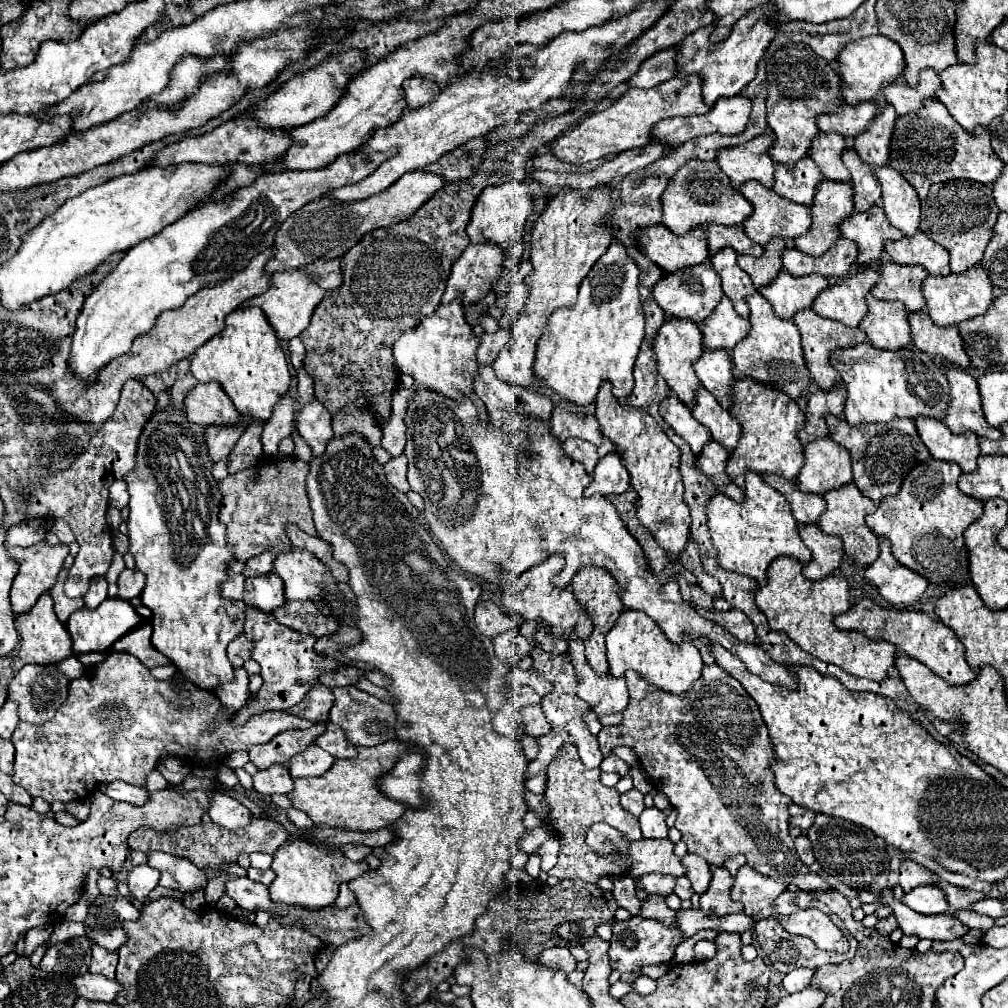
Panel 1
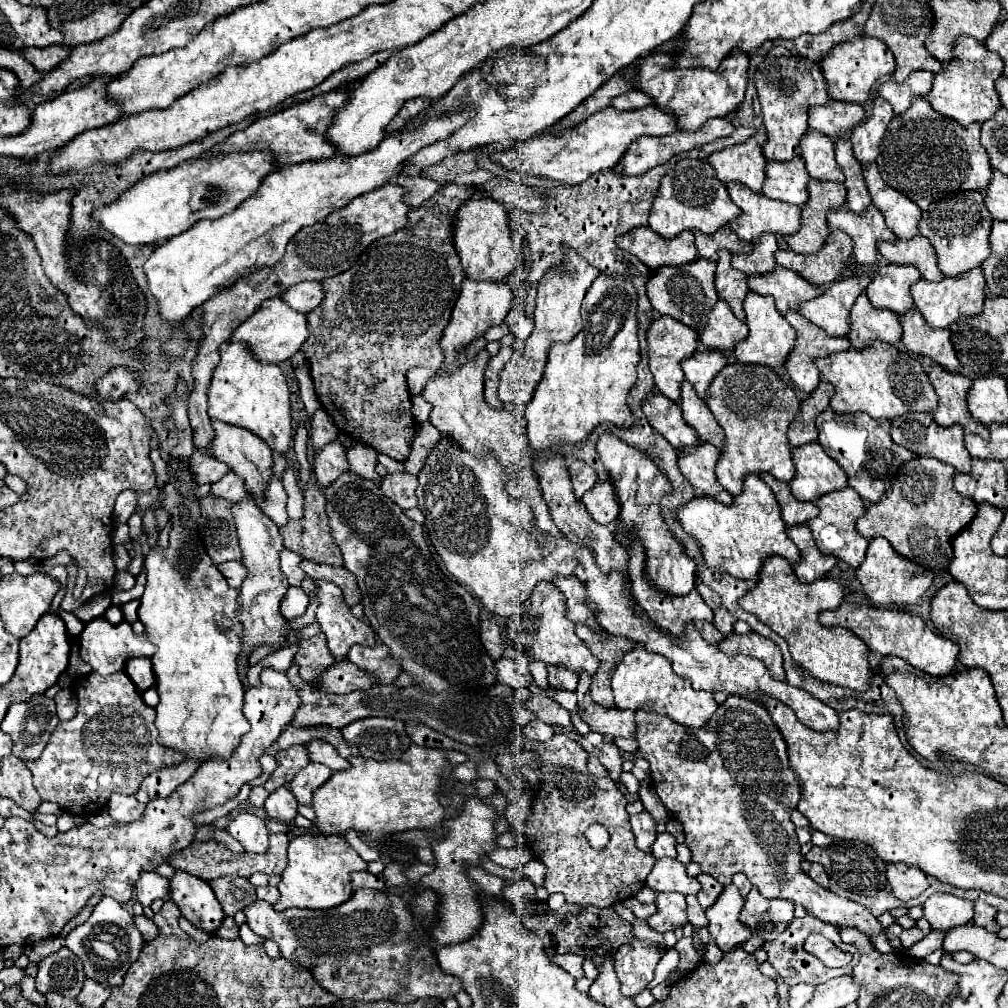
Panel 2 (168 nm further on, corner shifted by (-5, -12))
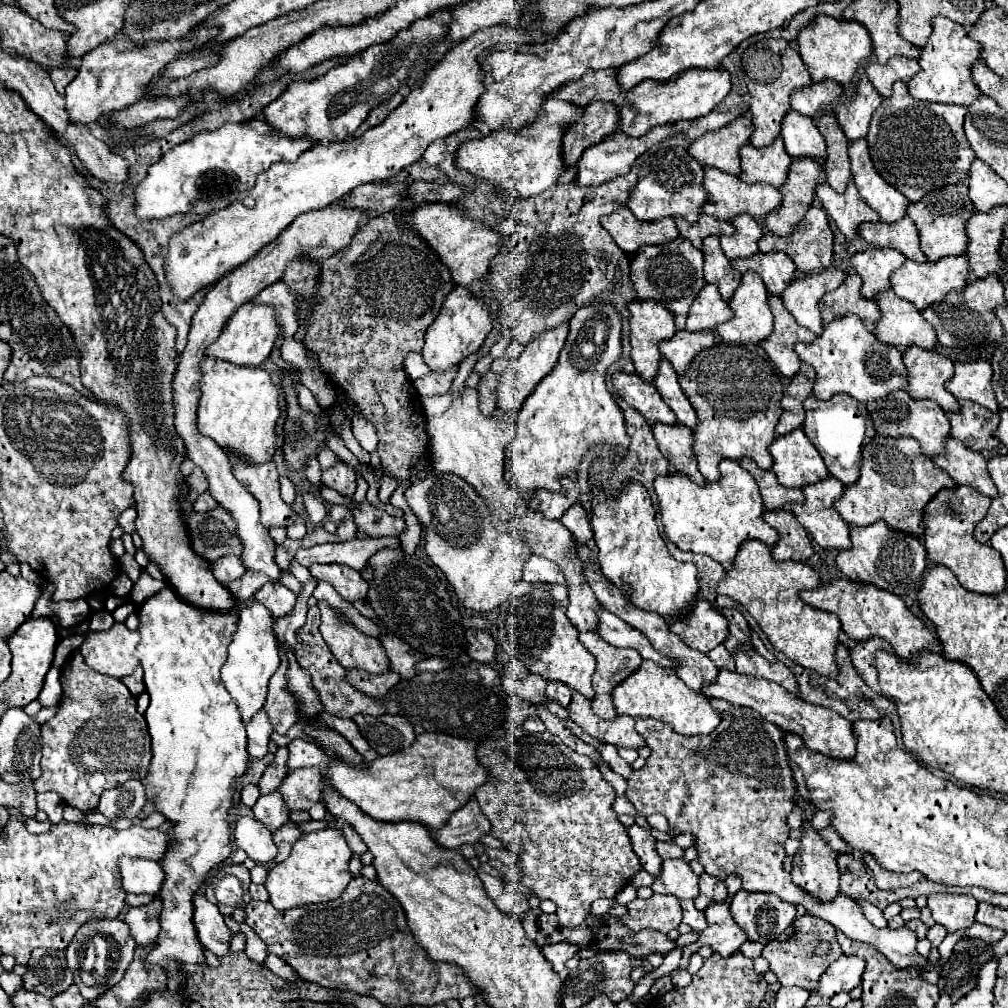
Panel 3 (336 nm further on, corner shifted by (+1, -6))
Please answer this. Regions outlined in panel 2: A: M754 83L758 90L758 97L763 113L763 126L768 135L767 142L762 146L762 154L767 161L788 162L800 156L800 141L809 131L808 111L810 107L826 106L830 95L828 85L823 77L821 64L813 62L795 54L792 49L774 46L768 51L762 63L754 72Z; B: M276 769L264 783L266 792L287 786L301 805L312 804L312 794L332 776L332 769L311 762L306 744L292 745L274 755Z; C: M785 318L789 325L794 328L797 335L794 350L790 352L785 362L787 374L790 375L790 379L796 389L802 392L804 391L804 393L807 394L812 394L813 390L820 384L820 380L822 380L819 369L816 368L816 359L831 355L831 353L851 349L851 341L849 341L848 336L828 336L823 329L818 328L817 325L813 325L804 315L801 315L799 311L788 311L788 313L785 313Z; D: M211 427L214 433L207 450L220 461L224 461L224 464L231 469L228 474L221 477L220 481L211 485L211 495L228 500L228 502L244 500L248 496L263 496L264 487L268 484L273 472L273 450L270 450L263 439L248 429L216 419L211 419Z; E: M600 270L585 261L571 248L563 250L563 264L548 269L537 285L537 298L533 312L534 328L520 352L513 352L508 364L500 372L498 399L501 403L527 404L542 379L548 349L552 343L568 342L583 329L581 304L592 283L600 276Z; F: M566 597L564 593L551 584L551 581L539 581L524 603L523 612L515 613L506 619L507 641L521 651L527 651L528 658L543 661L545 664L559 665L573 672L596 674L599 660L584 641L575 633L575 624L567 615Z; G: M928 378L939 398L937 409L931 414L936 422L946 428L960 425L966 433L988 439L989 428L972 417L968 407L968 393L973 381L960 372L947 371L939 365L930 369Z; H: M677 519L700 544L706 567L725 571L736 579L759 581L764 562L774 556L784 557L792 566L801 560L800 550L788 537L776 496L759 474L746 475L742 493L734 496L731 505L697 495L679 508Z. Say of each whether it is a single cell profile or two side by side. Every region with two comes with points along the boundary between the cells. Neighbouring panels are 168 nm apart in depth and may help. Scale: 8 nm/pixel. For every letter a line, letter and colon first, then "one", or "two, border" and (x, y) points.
A: one
B: two, border (311, 762), (291, 779), (288, 786)
C: one
D: two, border (231, 470), (237, 472), (243, 478), (245, 487), (251, 495)
E: one
F: one
G: one
H: one

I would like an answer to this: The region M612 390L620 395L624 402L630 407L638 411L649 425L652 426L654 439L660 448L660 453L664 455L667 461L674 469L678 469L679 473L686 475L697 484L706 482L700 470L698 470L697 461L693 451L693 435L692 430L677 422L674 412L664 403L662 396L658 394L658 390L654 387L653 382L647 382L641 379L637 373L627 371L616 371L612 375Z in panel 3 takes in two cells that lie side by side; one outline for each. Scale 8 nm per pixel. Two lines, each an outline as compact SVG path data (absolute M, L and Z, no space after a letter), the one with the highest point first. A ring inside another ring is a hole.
M616 371L611 378L612 390L638 411L650 426L656 423L677 423L674 412L664 403L653 382L641 379L634 371Z
M677 422L674 425L662 423L652 424L654 439L660 448L660 453L679 473L686 475L697 484L706 482L700 470L693 451L692 430Z

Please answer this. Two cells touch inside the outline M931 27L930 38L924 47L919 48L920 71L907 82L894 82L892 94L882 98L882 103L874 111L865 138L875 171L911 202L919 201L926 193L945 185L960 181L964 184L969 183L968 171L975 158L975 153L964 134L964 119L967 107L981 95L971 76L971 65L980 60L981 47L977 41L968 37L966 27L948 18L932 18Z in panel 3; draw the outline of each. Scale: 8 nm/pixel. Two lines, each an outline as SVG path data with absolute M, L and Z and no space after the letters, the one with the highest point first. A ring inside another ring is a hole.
M937 16L931 20L932 33L924 47L919 48L920 71L908 79L906 86L914 99L922 102L969 107L981 95L971 76L971 65L980 60L980 45L968 37L966 27Z
M898 80L898 82L894 82L892 87L892 94L888 97L882 98L882 103L874 114L872 115L871 123L869 126L868 134L866 142L868 142L870 157L872 159L872 164L874 164L875 171L880 174L885 181L889 183L891 187L895 187L895 190L900 191L902 195L906 196L909 201L919 201L926 195L926 193L930 191L935 191L935 189L942 188L945 185L959 183L967 184L968 180L968 171L970 170L970 164L974 162L975 153L970 147L970 143L966 139L964 134L964 119L967 112L967 108L962 105L954 105L954 104L942 104L942 103L933 103L933 102L922 102L918 99L914 99L912 95L910 95L908 91L908 87L906 86L906 82L902 80Z

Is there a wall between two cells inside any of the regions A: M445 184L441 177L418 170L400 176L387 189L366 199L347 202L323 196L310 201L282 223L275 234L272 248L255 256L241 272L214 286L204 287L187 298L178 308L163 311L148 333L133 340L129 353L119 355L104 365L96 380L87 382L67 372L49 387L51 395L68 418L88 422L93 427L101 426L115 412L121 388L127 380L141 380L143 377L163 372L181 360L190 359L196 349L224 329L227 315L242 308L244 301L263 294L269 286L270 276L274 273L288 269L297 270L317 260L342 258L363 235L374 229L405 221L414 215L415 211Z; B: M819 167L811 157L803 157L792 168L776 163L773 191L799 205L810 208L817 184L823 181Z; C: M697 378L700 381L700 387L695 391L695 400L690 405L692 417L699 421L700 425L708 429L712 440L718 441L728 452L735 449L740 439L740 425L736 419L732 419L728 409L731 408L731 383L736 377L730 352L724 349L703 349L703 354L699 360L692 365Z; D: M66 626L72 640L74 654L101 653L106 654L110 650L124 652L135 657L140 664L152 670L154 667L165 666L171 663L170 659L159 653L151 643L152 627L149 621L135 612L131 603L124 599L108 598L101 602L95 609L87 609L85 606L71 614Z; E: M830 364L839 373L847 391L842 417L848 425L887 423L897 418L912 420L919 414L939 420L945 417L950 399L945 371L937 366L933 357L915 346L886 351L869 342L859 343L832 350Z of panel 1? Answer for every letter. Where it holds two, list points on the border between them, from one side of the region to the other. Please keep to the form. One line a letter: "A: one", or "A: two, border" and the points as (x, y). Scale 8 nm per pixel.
A: two, border (272, 248), (263, 268), (270, 275)
B: one
C: two, border (700, 386), (713, 397), (727, 410)
D: two, border (145, 621), (121, 636), (112, 645), (112, 649)
E: one

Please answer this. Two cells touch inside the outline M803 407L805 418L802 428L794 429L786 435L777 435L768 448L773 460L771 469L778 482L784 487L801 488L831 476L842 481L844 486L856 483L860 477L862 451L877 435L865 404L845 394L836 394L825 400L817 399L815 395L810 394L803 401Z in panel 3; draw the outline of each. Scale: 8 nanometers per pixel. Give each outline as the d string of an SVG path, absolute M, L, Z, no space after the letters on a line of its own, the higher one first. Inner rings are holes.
M810 394L803 401L803 407L805 418L802 428L822 456L830 476L842 481L844 486L856 483L860 477L862 451L877 435L865 404L845 394L836 394L825 400Z
M803 428L777 435L768 452L773 460L771 469L784 487L801 488L830 476Z

